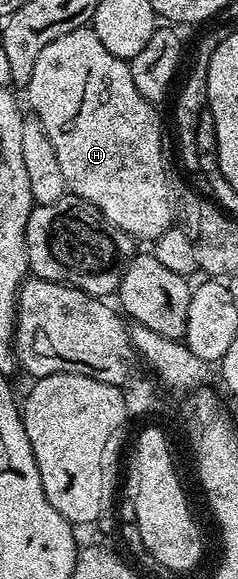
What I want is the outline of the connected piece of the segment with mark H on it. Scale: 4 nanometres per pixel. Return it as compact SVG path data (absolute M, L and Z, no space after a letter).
M91 26L79 27L70 33L62 33L58 41L50 41L42 53L38 53L38 61L34 61L34 73L30 73L30 81L26 88L28 103L31 114L37 115L46 129L46 137L50 137L50 145L54 145L54 153L58 153L58 166L62 168L64 186L77 199L85 199L90 205L94 205L118 229L122 229L126 234L131 235L133 240L148 239L155 241L162 233L166 233L168 227L174 223L174 191L168 188L168 171L164 168L164 131L160 128L160 115L155 106L134 89L134 77L130 77L128 68L129 60L114 57L102 41L92 32Z

